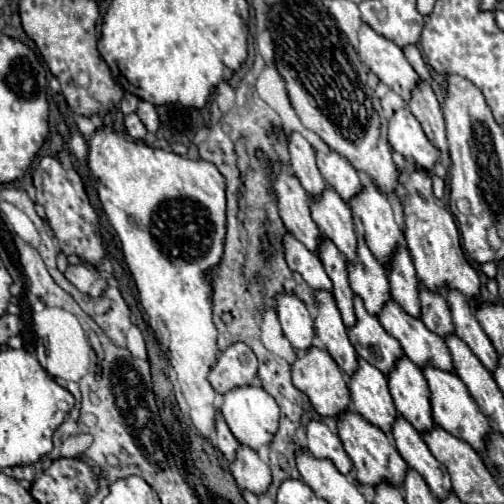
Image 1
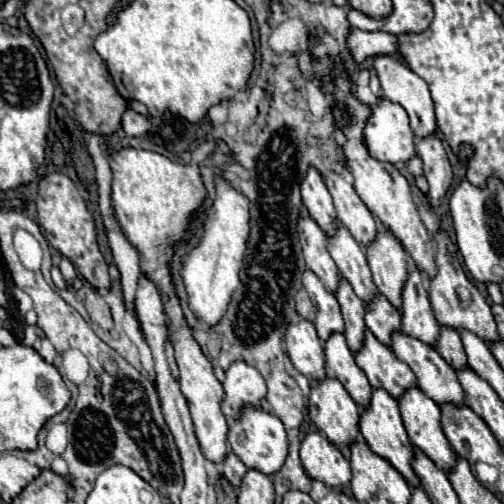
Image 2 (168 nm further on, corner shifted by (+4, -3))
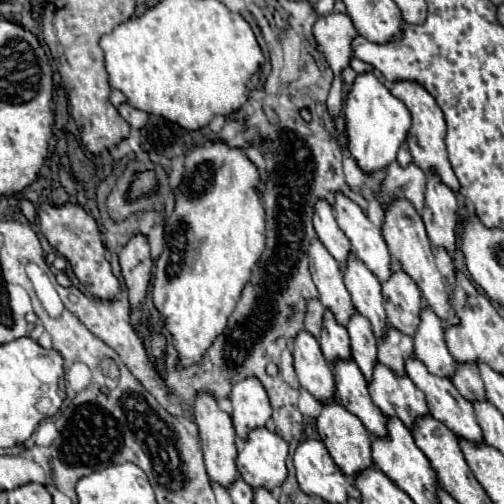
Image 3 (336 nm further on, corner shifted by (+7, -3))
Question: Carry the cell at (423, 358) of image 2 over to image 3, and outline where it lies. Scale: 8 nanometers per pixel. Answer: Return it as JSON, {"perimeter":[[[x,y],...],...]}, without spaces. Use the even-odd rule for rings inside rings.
{"perimeter":[[[409,358],[409,362],[405,362],[405,372],[407,376],[413,380],[413,384],[425,394],[427,398],[427,406],[429,406],[429,414],[433,418],[437,418],[439,422],[443,422],[455,436],[461,436],[461,438],[467,438],[475,444],[483,442],[483,436],[481,436],[481,428],[475,420],[475,412],[473,412],[473,406],[469,400],[465,400],[459,390],[453,386],[453,382],[449,378],[441,378],[441,376],[435,376],[435,374],[429,374],[429,370],[425,370],[425,364],[417,358]]]}

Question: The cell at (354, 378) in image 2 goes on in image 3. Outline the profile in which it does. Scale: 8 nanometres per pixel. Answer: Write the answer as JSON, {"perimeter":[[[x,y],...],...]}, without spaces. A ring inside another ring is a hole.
{"perimeter":[[[337,358],[333,362],[335,370],[335,398],[359,420],[373,436],[385,436],[385,416],[377,406],[373,406],[373,400],[367,392],[367,380],[361,374],[355,360]]]}

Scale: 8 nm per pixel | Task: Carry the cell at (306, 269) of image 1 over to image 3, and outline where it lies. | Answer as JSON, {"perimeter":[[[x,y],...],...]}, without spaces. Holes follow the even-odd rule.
{"perimeter":[[[325,310],[323,318],[323,330],[319,336],[319,344],[323,350],[323,356],[333,362],[337,358],[351,358],[351,348],[349,348],[349,336],[345,326],[341,326],[331,310]]]}

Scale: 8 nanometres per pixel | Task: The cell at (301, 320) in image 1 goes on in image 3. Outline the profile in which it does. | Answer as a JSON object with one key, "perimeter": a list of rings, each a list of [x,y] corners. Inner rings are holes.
{"perimeter":[[[301,330],[295,336],[293,366],[301,388],[309,390],[319,402],[333,400],[335,392],[333,372],[321,354],[319,342],[307,330]]]}

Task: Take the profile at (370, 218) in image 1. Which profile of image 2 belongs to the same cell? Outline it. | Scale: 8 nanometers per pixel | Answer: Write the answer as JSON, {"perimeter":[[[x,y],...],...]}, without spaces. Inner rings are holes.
{"perimeter":[[[386,230],[366,246],[366,256],[378,292],[386,296],[398,312],[402,312],[402,288],[408,280],[410,268],[400,242],[396,242],[396,238]]]}

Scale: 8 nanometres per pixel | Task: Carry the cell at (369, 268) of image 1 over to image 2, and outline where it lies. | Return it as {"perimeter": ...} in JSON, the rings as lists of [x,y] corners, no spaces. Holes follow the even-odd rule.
{"perimeter":[[[378,294],[372,306],[366,306],[366,326],[384,346],[390,346],[392,336],[402,330],[402,316],[382,294]]]}

